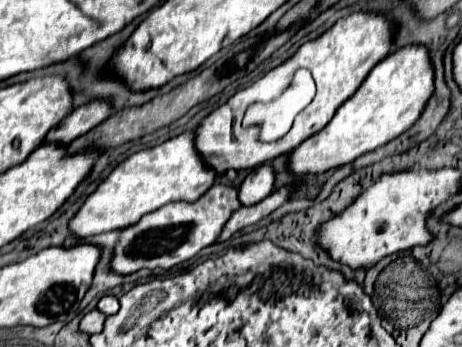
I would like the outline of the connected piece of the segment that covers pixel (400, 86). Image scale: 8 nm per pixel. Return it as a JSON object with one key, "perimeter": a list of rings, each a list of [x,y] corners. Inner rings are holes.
{"perimeter":[[[409,44],[389,58],[383,58],[369,78],[365,78],[365,86],[341,110],[337,110],[337,118],[319,130],[311,138],[307,138],[297,150],[291,154],[291,170],[295,174],[321,174],[331,168],[343,166],[367,154],[379,146],[385,146],[405,130],[409,130],[419,116],[423,114],[429,98],[435,94],[435,70],[429,56],[429,48],[423,44]]]}

